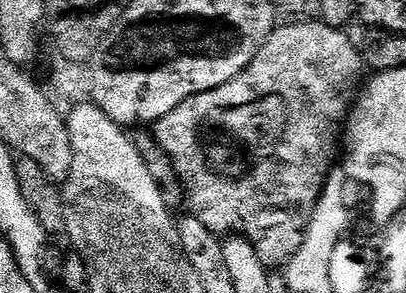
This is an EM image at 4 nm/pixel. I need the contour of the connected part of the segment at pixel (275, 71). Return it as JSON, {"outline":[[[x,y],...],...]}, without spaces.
{"outline":[[[321,20],[297,22],[291,26],[282,24],[271,32],[270,39],[260,48],[258,55],[232,80],[211,90],[183,97],[178,106],[172,108],[172,112],[168,112],[168,116],[153,123],[152,133],[159,148],[170,158],[172,174],[178,177],[178,182],[182,185],[183,192],[186,193],[186,206],[190,209],[187,211],[192,217],[200,220],[200,224],[204,224],[204,228],[208,228],[214,234],[221,235],[222,230],[230,230],[226,232],[248,239],[252,248],[256,248],[256,256],[260,256],[260,260],[267,268],[278,268],[278,265],[281,267],[288,263],[291,256],[301,246],[306,223],[323,195],[322,184],[326,180],[326,172],[334,162],[334,153],[337,150],[339,153],[340,135],[343,133],[348,111],[355,101],[356,91],[363,81],[362,70],[364,71],[364,63],[359,47],[355,43],[353,46],[349,36],[341,29],[325,26]]]}

